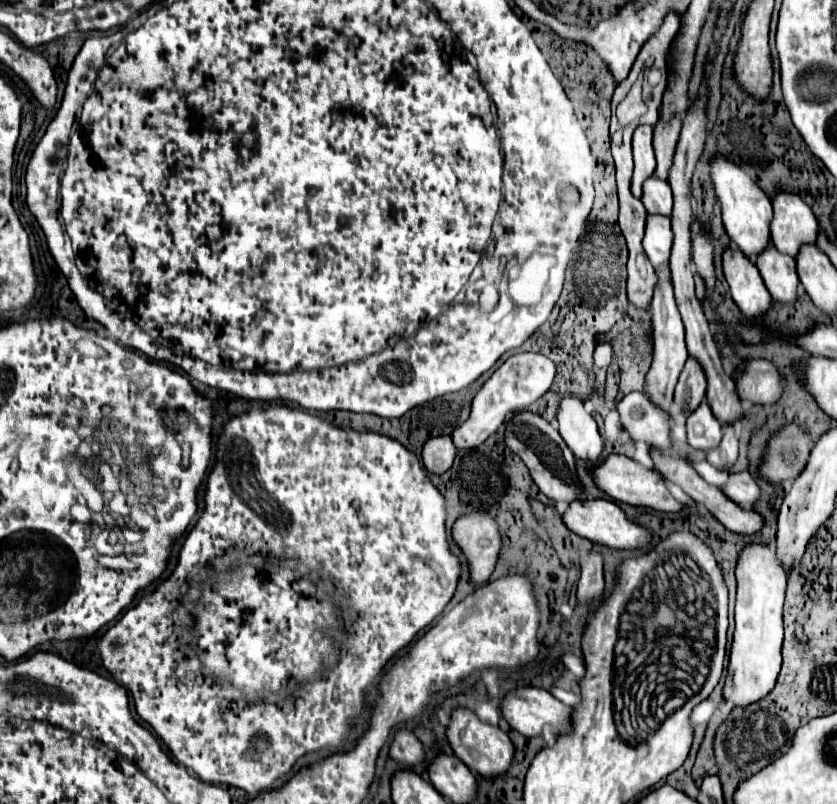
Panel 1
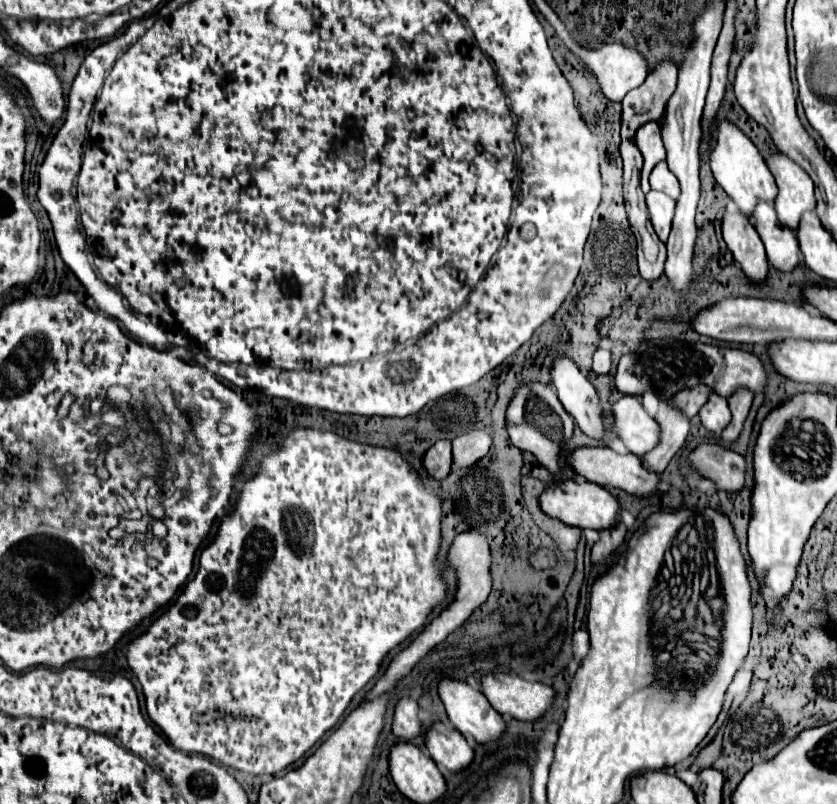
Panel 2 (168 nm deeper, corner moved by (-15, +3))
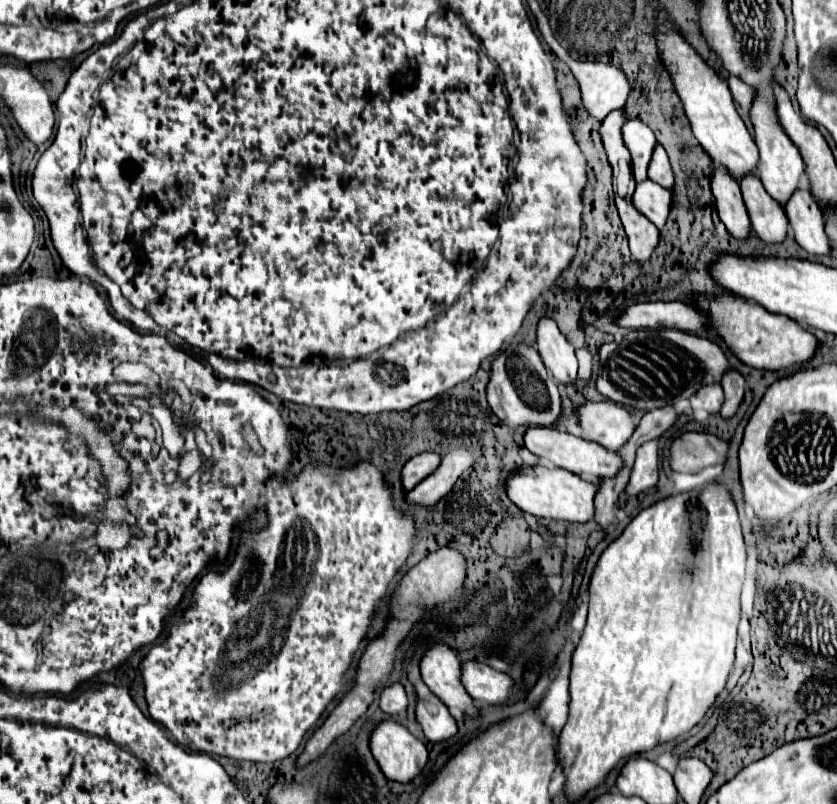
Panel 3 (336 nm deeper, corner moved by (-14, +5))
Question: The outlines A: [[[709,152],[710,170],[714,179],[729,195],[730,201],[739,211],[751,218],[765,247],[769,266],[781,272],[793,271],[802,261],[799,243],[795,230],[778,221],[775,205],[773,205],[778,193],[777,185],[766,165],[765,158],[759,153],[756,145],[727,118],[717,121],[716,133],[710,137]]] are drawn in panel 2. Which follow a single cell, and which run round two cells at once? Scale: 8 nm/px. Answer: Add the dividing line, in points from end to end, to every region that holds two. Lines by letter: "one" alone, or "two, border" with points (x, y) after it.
A: two, border (772, 204), (760, 200), (752, 210), (751, 218)

